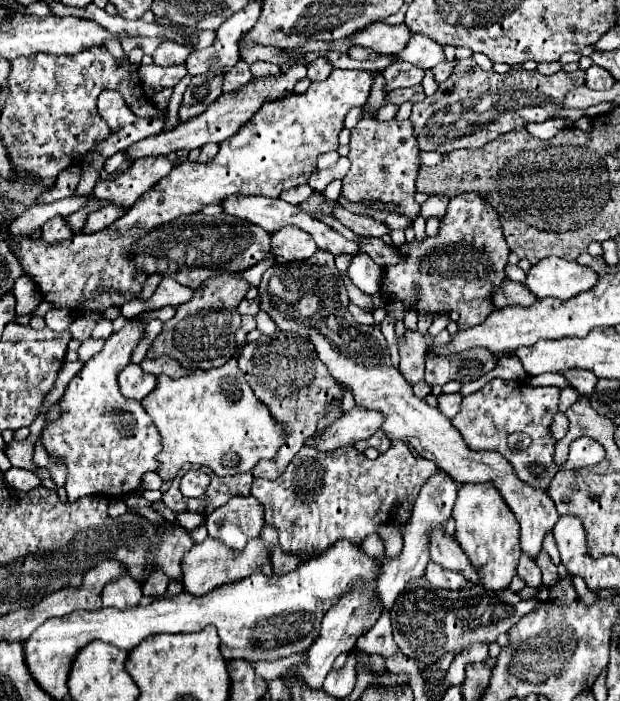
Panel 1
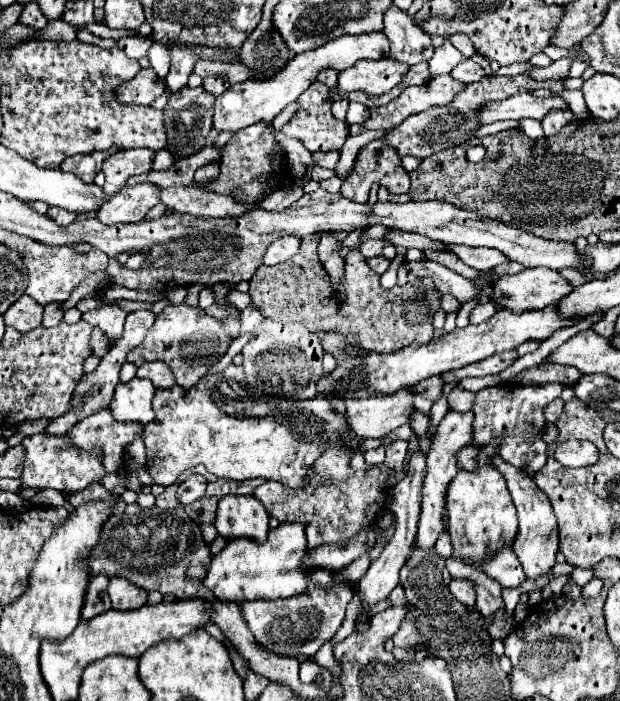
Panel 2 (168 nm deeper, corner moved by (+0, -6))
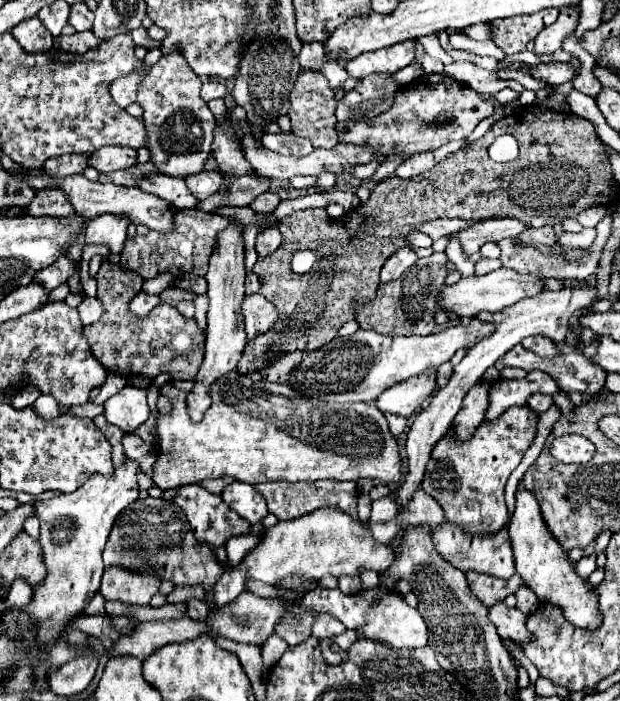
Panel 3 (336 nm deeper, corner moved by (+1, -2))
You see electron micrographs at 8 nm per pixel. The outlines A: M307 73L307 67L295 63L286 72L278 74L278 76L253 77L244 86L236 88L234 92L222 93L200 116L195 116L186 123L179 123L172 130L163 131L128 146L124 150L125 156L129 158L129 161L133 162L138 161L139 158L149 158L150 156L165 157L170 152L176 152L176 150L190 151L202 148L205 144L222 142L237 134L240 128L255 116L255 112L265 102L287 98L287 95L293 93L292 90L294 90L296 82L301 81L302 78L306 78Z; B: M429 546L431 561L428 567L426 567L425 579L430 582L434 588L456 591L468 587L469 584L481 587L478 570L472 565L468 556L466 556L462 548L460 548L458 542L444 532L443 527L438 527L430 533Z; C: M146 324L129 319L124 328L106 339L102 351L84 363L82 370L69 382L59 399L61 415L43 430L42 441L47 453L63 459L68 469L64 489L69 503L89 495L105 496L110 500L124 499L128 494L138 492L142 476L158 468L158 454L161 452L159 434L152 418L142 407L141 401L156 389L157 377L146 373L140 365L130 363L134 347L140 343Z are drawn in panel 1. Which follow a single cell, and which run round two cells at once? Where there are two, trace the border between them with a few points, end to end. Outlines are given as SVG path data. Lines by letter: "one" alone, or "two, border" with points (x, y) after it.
A: one
B: two, border (431, 561), (447, 569), (457, 571), (470, 583)
C: two, border (129, 363), (117, 374), (118, 387), (125, 396), (140, 401)

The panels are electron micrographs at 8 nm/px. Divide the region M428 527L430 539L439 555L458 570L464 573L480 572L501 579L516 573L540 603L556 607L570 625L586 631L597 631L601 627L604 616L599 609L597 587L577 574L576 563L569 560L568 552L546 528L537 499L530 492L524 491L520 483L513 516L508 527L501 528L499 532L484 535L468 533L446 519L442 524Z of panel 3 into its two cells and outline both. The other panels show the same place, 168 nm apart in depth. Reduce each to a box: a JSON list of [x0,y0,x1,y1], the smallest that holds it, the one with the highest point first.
[[508,483,604,631],[428,519,516,579]]

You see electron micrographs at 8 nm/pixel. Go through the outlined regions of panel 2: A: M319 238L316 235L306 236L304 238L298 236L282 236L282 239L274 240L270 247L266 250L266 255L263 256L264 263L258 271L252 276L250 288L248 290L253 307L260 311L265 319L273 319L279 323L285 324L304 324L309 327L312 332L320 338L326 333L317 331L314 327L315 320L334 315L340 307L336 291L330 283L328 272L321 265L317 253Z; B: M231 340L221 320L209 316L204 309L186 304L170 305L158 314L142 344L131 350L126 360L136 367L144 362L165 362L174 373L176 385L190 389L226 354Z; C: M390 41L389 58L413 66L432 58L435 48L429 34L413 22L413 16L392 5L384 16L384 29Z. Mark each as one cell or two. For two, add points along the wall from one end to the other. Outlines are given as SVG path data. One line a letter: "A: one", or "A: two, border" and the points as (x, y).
A: two, border (301, 239), (300, 247), (296, 254), (280, 263), (263, 265)
B: one
C: one

